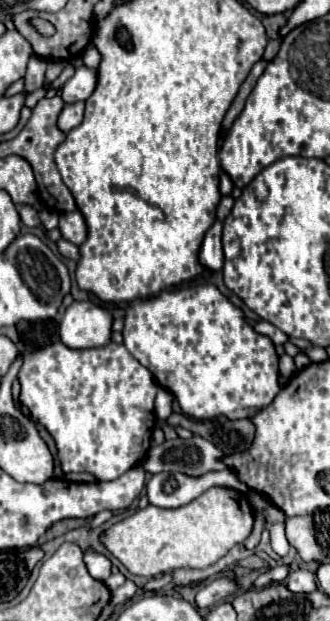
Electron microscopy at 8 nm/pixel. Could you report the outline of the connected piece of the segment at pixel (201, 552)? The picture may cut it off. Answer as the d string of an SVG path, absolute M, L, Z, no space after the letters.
M212 487L188 505L176 509L160 509L148 505L136 511L124 521L112 525L102 535L102 543L108 551L122 561L122 565L144 577L154 577L160 573L170 573L182 567L208 567L224 557L234 545L248 539L254 527L254 511L246 499L234 489Z

